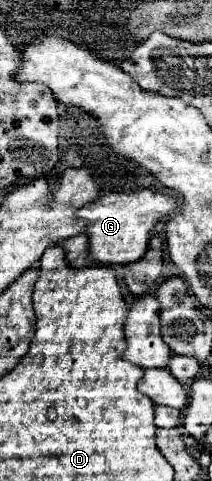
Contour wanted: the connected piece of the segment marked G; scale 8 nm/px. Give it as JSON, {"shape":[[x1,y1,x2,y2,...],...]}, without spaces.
{"shape":[[137,189,127,193,105,193,93,203,85,205,77,211,77,215,89,221,87,235,91,237,91,259,99,263,133,263,143,257,149,247,151,229,169,217,171,209,177,207,177,199,173,195,155,193,151,189]]}

